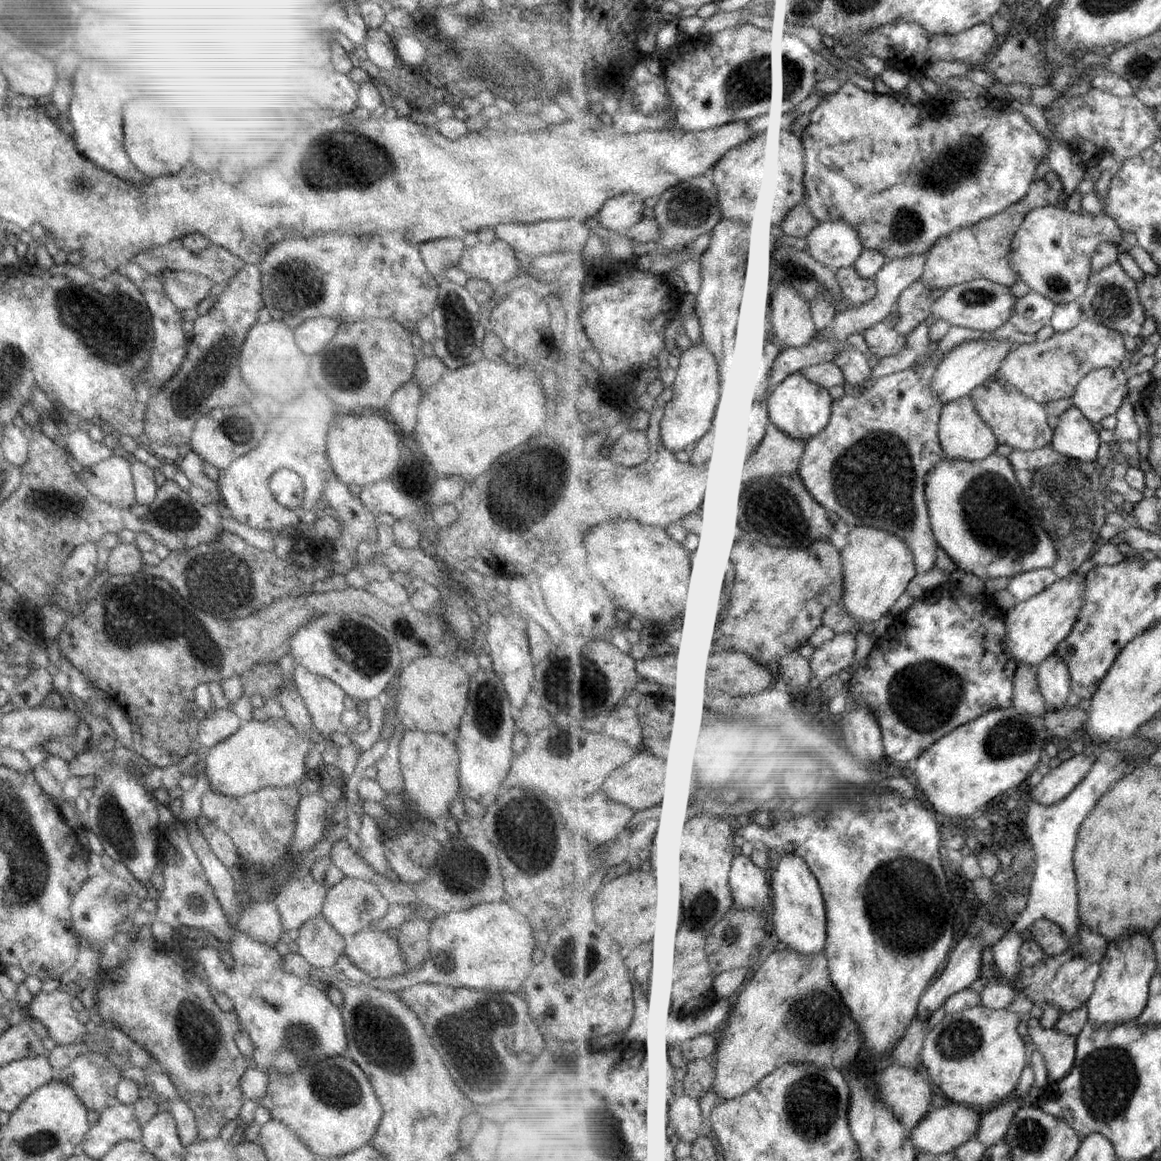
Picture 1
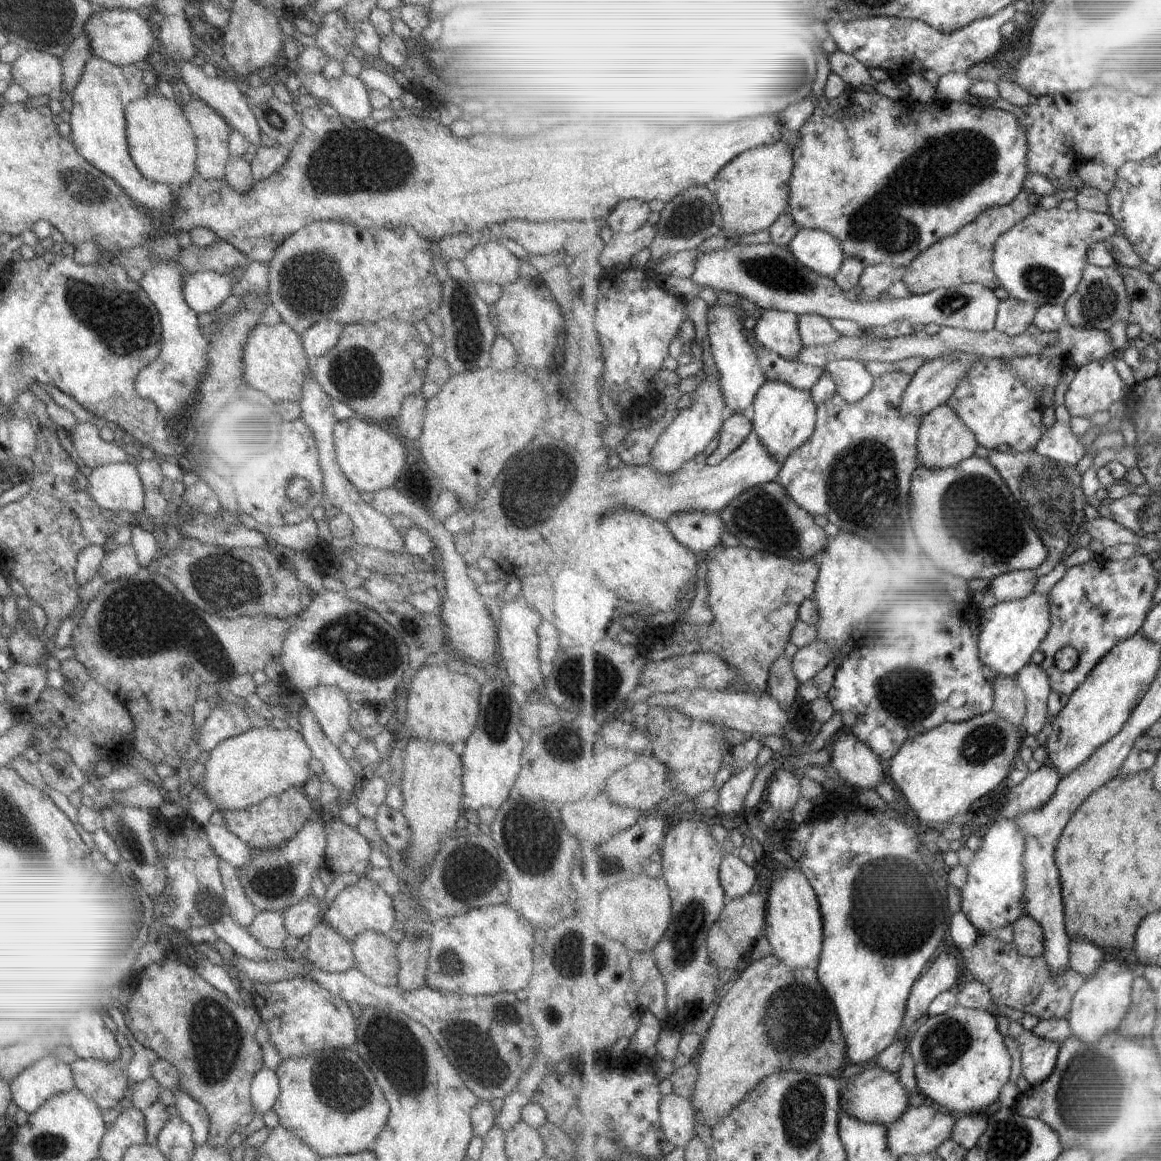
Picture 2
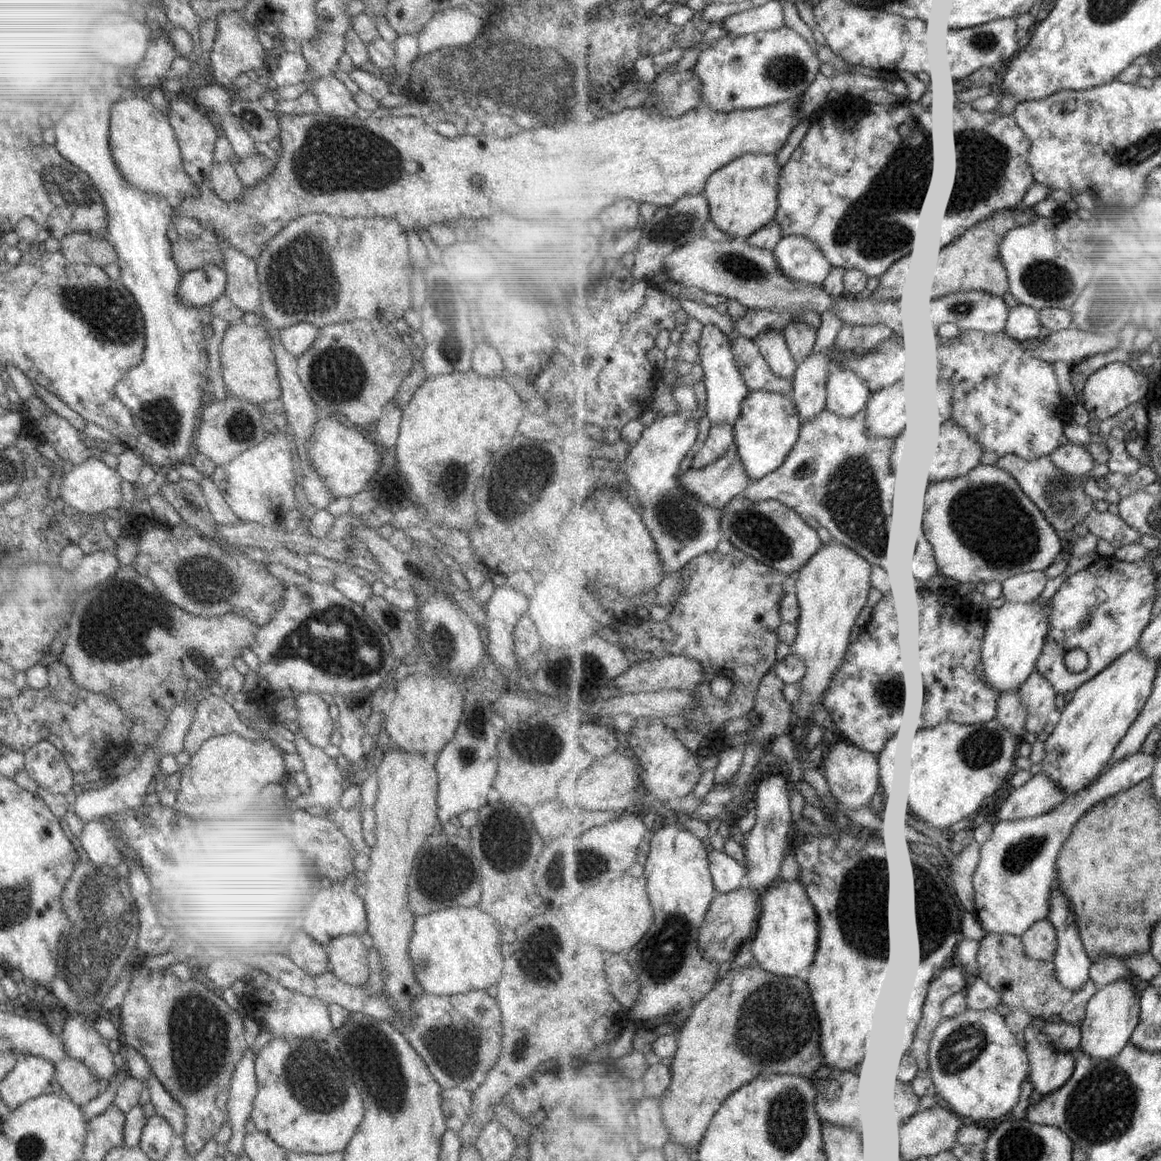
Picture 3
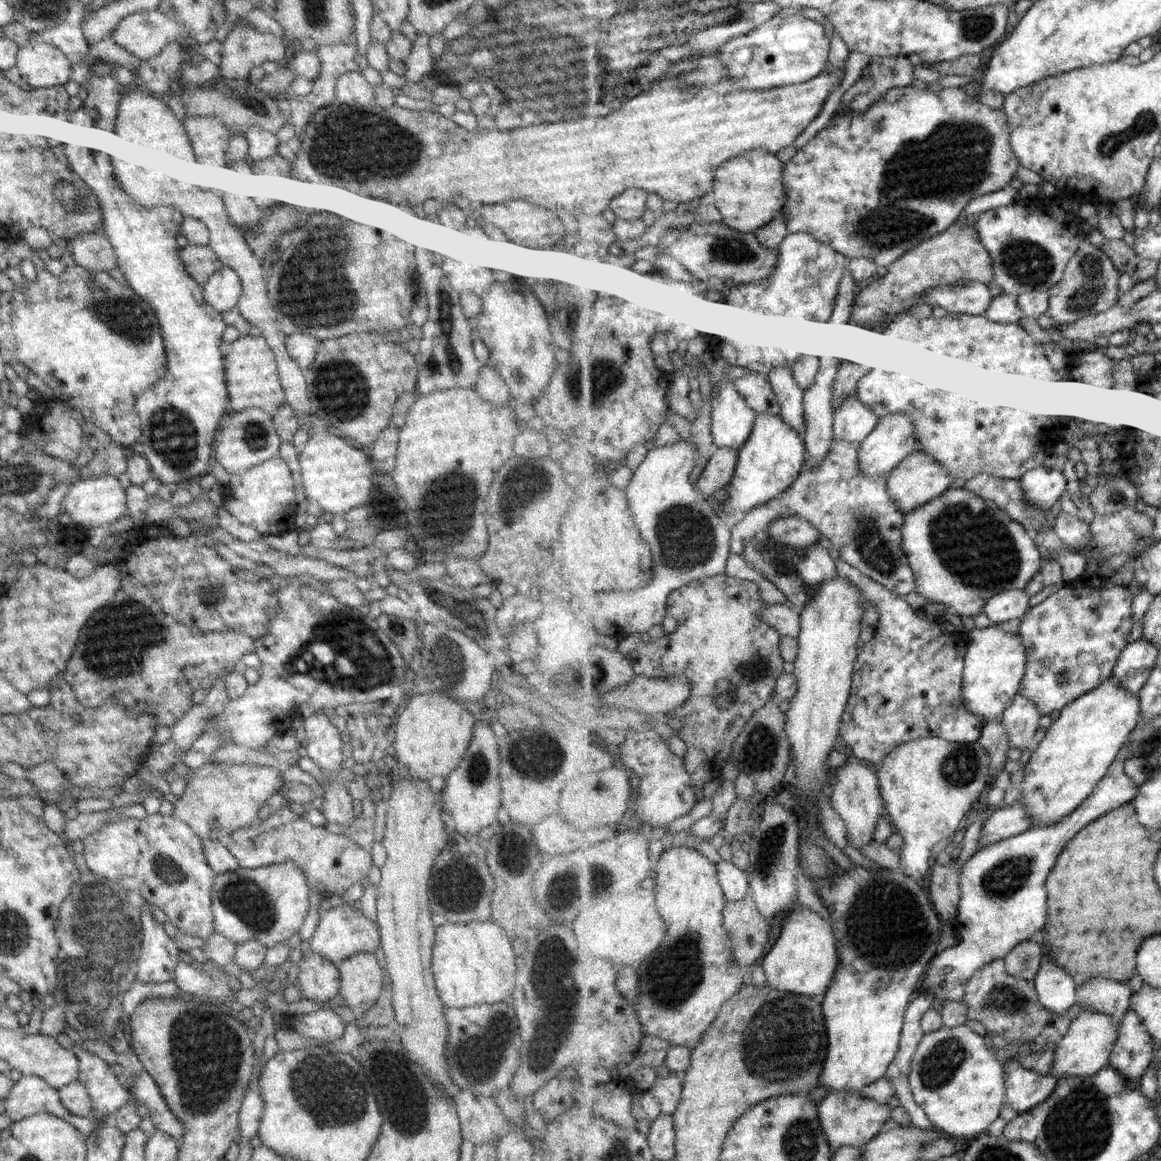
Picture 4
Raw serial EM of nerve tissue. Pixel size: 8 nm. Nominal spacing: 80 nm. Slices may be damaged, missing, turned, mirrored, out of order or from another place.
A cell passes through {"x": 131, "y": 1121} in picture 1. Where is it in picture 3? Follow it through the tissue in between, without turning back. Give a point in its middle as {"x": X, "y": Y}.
{"x": 105, "y": 1131}

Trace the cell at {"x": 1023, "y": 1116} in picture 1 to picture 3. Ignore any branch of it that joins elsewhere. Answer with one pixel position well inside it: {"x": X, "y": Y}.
{"x": 1028, "y": 1159}

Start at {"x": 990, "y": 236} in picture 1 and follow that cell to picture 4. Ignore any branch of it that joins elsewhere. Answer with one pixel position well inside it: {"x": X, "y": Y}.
{"x": 957, "y": 256}

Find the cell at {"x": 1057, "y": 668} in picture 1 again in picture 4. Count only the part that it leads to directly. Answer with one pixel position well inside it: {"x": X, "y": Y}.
{"x": 1023, "y": 720}

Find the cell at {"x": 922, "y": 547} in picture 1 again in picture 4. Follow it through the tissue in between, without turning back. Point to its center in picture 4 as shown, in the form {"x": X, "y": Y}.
{"x": 856, "y": 515}

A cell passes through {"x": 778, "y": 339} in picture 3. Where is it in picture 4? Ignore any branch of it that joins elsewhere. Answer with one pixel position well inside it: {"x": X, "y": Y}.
{"x": 787, "y": 388}

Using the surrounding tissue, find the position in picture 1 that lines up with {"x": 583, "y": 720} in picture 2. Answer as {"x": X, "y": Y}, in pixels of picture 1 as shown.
{"x": 570, "y": 719}

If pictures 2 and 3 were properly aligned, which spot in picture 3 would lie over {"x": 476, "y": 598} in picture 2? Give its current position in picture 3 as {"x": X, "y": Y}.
{"x": 463, "y": 597}

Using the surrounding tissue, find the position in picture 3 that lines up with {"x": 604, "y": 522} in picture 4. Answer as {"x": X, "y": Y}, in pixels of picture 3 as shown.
{"x": 596, "y": 506}

